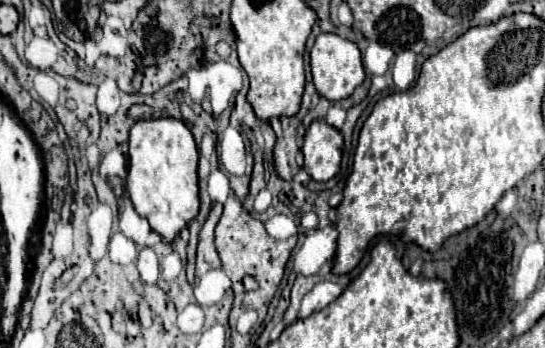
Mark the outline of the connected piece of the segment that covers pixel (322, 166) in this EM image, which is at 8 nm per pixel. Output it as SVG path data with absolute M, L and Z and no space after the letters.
M323 119L313 121L305 133L303 141L303 169L315 179L315 181L329 181L335 177L341 165L341 149L343 149L343 137L341 133L327 125Z

